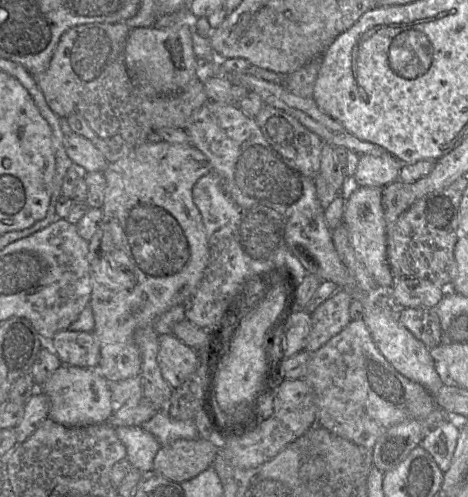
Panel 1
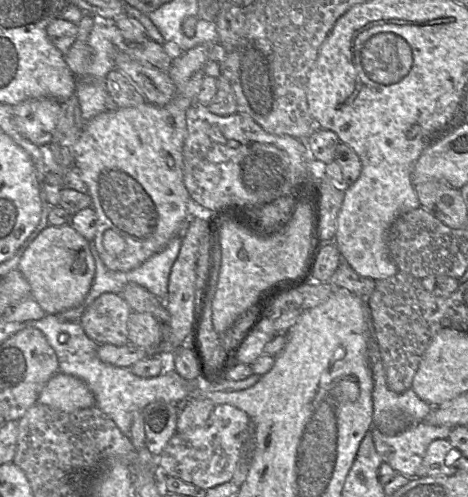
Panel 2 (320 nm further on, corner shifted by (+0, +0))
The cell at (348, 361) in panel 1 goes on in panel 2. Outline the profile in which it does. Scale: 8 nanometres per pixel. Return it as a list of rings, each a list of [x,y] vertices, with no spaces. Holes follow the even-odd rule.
[[[422,421],[395,435],[386,435],[375,427],[372,427],[371,431],[375,449],[382,462],[389,464],[397,473],[407,477],[417,477],[417,471],[429,444],[436,439],[447,439],[450,430],[451,428],[446,426],[433,426]]]

